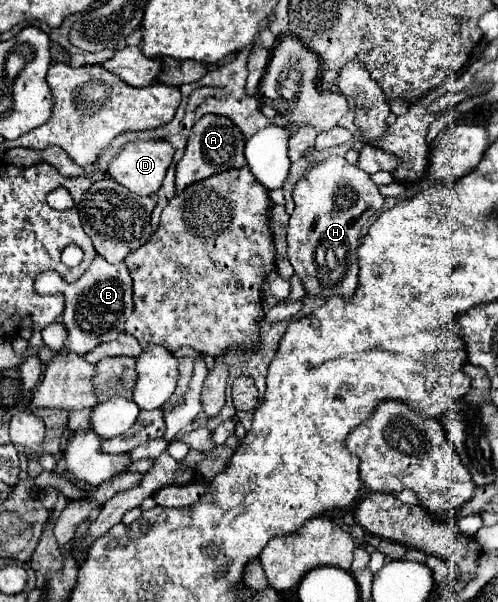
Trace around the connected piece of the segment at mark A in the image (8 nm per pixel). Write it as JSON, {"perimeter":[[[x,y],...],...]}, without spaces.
{"perimeter":[[[204,115],[192,127],[192,133],[188,137],[188,145],[186,145],[184,157],[176,165],[176,189],[182,191],[186,185],[202,181],[202,179],[206,179],[210,175],[220,173],[220,171],[244,167],[246,165],[244,143],[246,143],[244,135],[240,133],[240,129],[228,117]]]}

